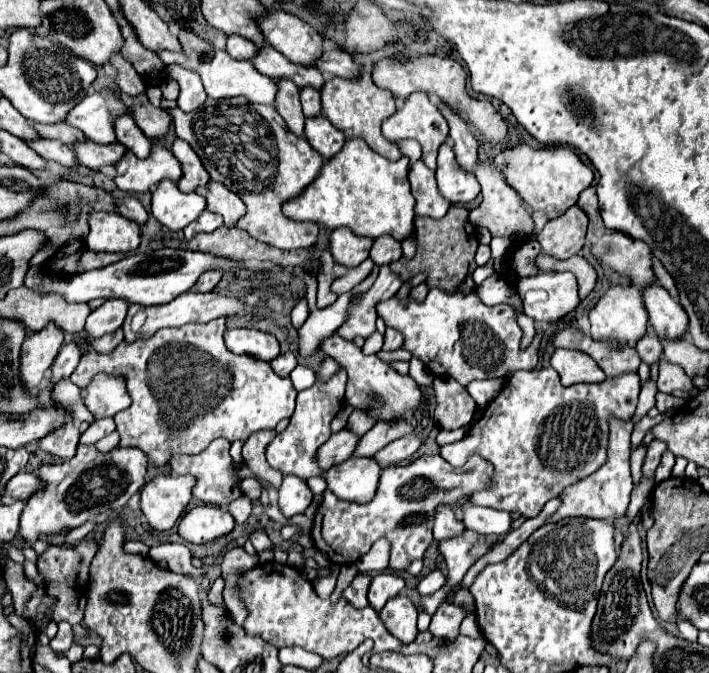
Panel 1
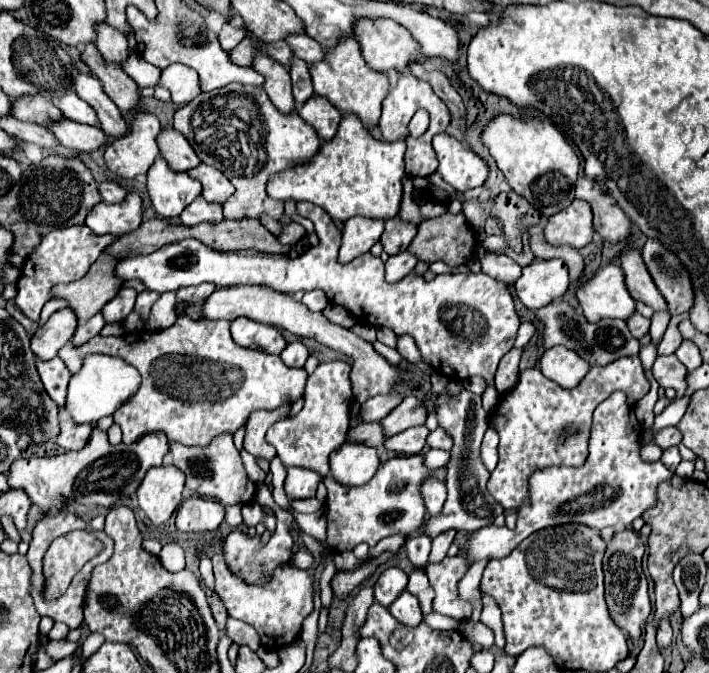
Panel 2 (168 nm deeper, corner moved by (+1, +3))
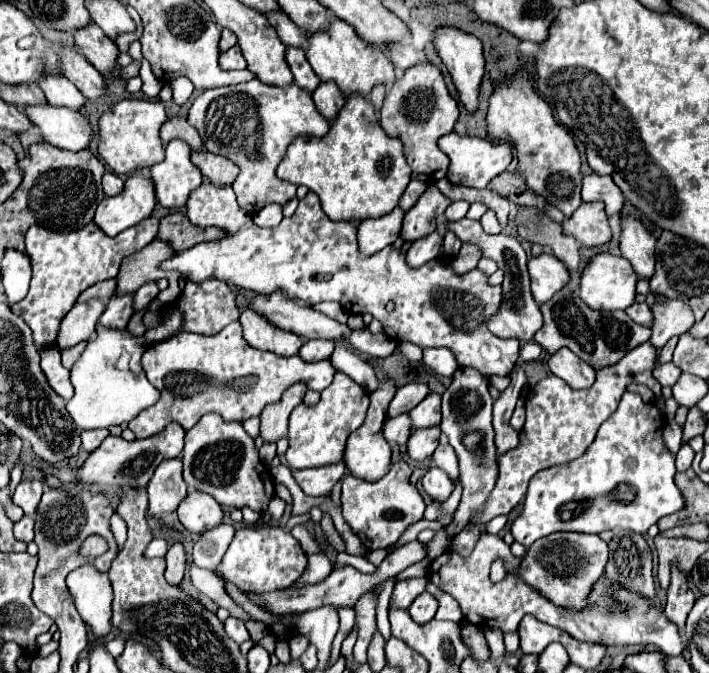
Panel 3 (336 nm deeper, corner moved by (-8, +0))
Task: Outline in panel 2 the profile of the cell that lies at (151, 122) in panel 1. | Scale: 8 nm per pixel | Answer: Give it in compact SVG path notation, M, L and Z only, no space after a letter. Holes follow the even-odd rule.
M94 42L82 48L82 62L90 66L92 74L102 82L104 92L122 112L134 110L138 106L138 96L140 96L138 84L122 68L114 68L114 64L106 64L100 52L96 50Z

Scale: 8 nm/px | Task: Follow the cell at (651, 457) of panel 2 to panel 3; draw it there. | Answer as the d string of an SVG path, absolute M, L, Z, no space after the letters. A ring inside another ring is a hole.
M667 421L665 429L663 429L663 443L667 447L667 451L671 455L677 455L679 447L681 447L681 427L675 421Z

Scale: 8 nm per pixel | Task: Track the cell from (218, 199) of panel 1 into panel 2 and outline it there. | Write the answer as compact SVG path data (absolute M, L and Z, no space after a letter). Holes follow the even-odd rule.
M200 164L198 168L192 168L188 174L202 182L202 196L208 202L224 204L234 194L234 186L230 184L230 180L226 180L222 172L218 172L216 168L210 168L208 164Z

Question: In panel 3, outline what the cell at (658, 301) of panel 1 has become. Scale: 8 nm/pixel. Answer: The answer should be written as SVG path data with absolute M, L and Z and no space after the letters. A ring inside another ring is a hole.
M635 217L621 221L621 257L625 257L639 279L651 279L655 273L655 239Z

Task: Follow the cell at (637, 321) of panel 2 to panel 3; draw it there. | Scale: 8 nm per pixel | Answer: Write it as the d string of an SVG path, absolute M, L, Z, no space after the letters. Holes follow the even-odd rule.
M633 303L625 313L639 325L645 325L645 327L653 325L653 311L649 309L647 303Z

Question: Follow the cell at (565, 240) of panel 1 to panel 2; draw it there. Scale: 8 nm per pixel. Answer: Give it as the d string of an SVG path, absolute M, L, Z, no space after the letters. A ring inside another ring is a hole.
M574 200L568 208L550 216L544 228L546 240L556 246L568 244L572 248L582 248L592 242L592 234L592 208L584 200Z

